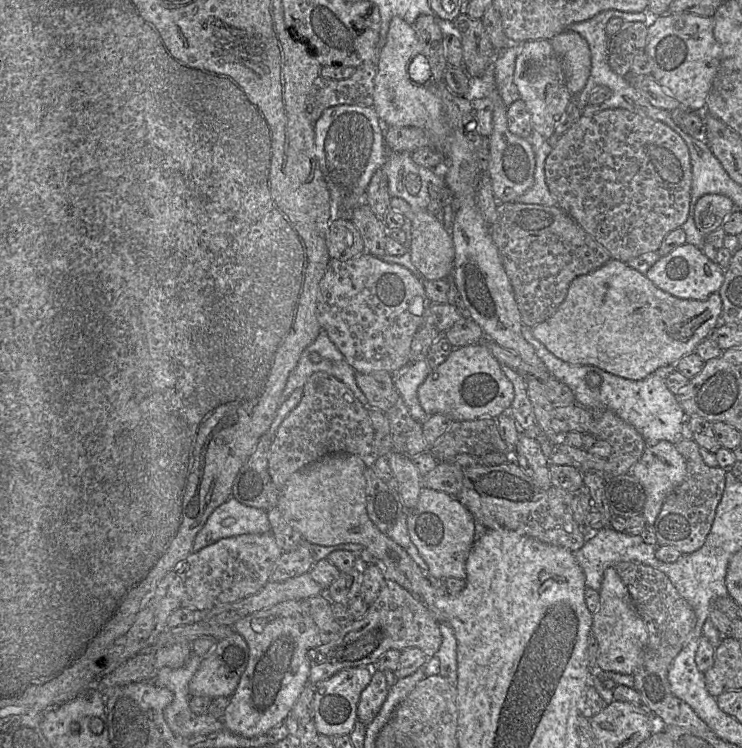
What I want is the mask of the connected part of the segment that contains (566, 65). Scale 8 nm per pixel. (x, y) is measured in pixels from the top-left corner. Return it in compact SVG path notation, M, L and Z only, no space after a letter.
M565 30L550 40L564 71L566 86L571 94L579 94L591 71L588 42L577 32Z

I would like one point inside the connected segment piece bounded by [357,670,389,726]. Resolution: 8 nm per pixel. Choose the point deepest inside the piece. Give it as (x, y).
(372, 698)

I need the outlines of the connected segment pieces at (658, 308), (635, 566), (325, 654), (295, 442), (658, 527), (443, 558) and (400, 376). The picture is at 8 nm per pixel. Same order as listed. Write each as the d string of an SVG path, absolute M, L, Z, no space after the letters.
M611 259L600 268L586 275L581 275L575 278L570 284L566 298L559 306L558 310L550 318L535 325L531 329L533 336L539 342L541 342L557 358L565 362L573 365L593 365L606 372L626 379L642 380L651 375L657 369L677 364L681 358L695 352L697 346L705 338L708 338L713 330L720 324L722 310L723 303L719 293L710 295L706 300L681 299L659 289L646 275L640 273L634 268L631 268L627 263Z
M630 561L619 562L614 567L627 587L648 632L648 643L641 664L633 674L634 688L641 694L652 714L661 718L664 725L711 731L709 726L686 702L672 693L668 680L668 670L672 661L682 650L690 632L695 627L694 610L662 571L649 565Z
M385 579L378 597L369 606L365 616L342 627L330 642L320 645L312 653L309 684L315 687L335 673L352 667L371 666L386 651L419 648L427 657L433 657L442 642L439 623L428 608L396 582Z
M326 372L312 374L300 403L282 422L270 448L269 474L276 488L281 491L293 473L328 454L357 455L371 465L374 429L368 412L343 381Z
M681 440L676 448L686 463L686 477L665 500L653 528L657 538L657 546L675 547L683 555L701 548L711 530L716 509L725 489L726 470L717 466L710 467L700 455L700 446L693 440Z
M422 487L415 507L406 510L407 528L411 541L428 565L428 573L438 579L466 579L466 560L475 542L476 520L455 497Z
M424 359L411 362L400 373L393 374L400 397L404 400L410 415L420 423L423 423L428 416L419 403L417 391L431 370L427 359Z

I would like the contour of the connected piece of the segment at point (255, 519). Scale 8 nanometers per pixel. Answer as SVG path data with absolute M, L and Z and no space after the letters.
M232 496L211 514L195 538L193 552L224 538L270 531L271 525L265 510L246 506Z

